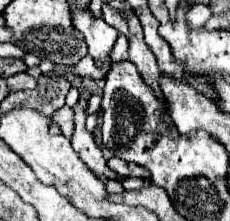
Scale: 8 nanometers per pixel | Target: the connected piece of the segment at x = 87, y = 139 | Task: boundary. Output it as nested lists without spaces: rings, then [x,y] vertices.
[[[84,91],[80,95],[80,101],[74,105],[74,135],[72,135],[72,147],[74,151],[80,155],[80,159],[88,165],[88,169],[92,169],[96,175],[104,175],[108,179],[118,179],[122,181],[124,177],[116,175],[108,165],[106,165],[106,159],[104,155],[100,153],[98,145],[94,143],[94,135],[86,131],[84,127],[84,121],[86,121],[86,115],[84,115],[84,109],[86,109],[86,103],[88,103],[88,97],[90,93]]]

